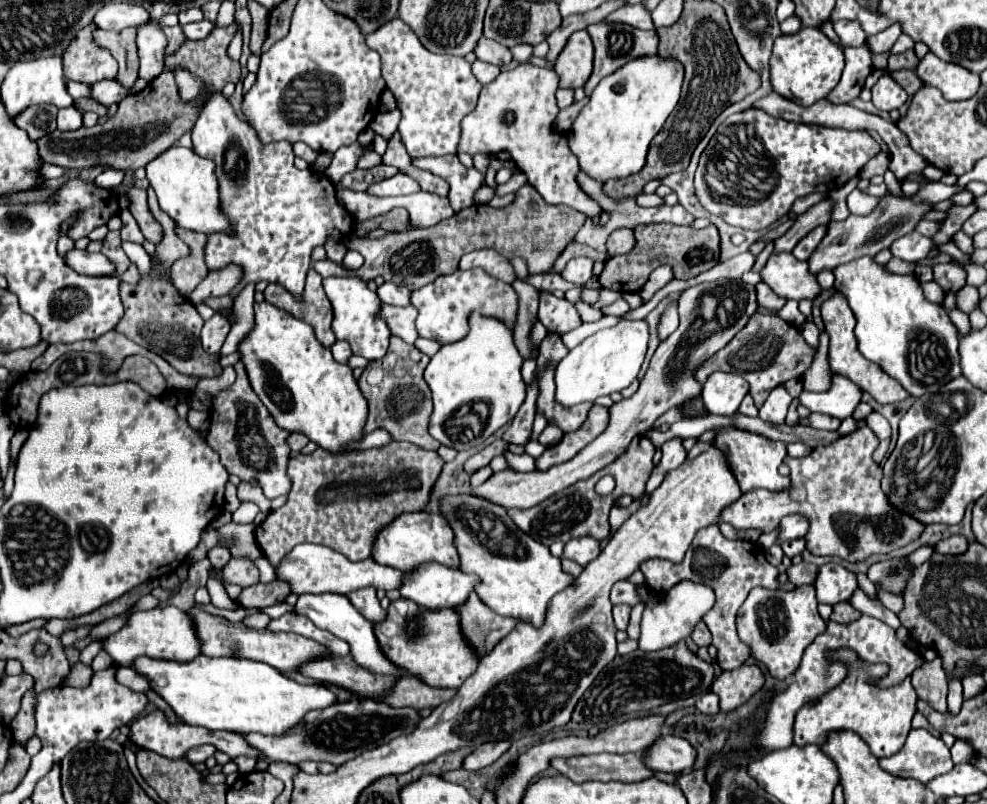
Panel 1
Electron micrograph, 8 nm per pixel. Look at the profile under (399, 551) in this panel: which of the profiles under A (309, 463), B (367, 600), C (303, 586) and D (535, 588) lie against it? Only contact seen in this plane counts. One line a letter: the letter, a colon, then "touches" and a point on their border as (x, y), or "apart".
A: touches (392, 523)
B: apart
C: touches (388, 565)
D: touches (454, 537)

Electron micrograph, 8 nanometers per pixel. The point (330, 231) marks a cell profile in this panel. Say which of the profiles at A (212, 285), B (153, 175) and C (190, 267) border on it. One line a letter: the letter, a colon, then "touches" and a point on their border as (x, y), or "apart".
A: touches (228, 265)
B: touches (218, 192)
C: touches (203, 255)

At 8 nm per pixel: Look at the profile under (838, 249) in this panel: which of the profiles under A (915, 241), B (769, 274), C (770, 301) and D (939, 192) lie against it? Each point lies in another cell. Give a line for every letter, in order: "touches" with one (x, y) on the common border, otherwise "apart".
A: touches (900, 237)
B: touches (808, 269)
C: apart
D: touches (920, 203)

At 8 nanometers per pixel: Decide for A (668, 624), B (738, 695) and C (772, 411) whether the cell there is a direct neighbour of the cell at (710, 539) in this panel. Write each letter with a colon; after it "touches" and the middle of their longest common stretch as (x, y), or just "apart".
A: touches (696, 582)
B: touches (733, 668)
C: apart

